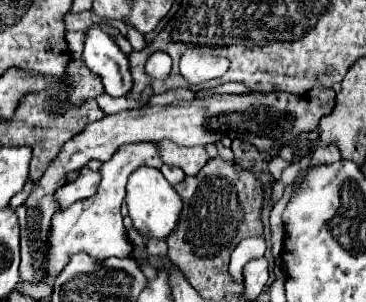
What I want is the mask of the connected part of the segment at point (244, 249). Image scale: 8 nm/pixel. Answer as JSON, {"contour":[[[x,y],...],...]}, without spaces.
{"contour":[[[247,237],[243,239],[235,251],[231,253],[231,263],[229,263],[229,271],[233,275],[235,281],[243,283],[243,265],[255,257],[263,257],[265,255],[265,237]]]}

